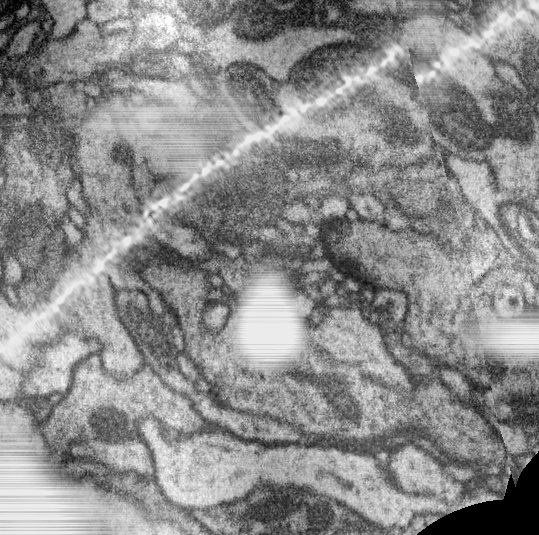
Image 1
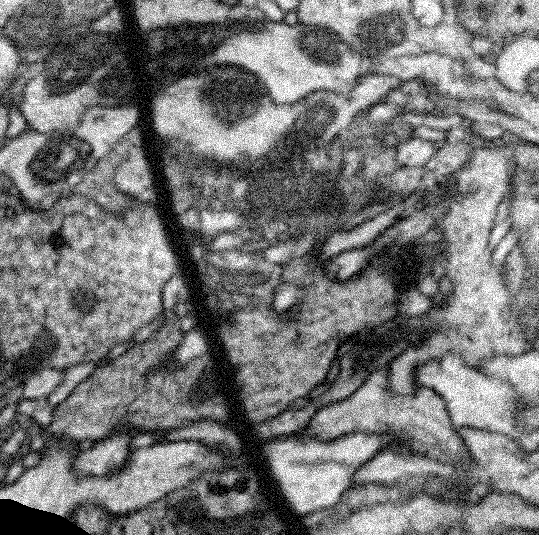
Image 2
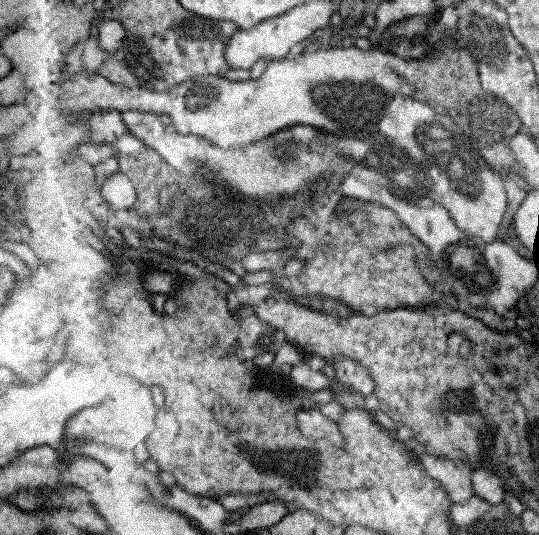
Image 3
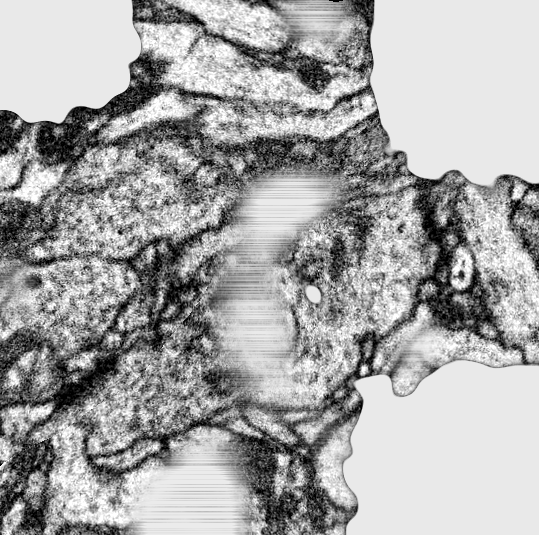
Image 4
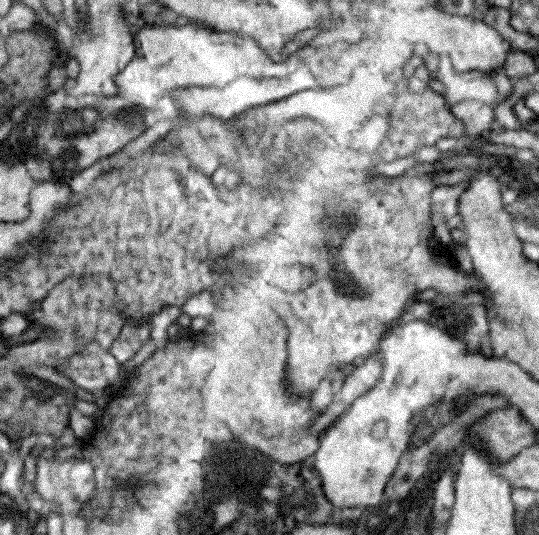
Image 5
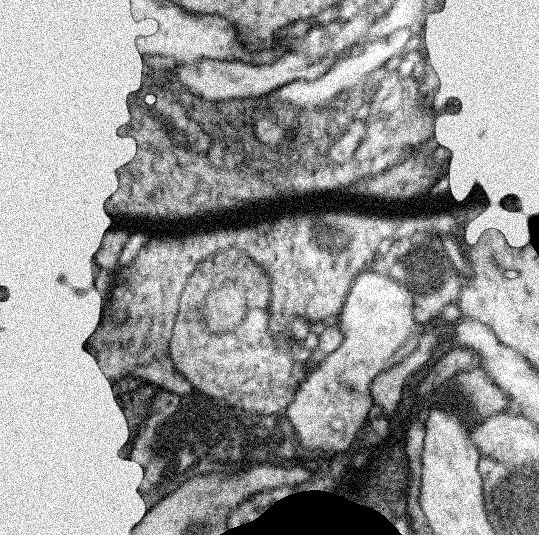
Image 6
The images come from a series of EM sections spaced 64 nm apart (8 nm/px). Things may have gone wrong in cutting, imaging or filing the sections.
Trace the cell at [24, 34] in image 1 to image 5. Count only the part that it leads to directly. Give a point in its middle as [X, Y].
[472, 46]

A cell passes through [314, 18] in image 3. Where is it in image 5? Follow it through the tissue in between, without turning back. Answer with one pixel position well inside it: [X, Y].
[272, 19]

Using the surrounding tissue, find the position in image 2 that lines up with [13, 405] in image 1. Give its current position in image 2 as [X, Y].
[514, 442]

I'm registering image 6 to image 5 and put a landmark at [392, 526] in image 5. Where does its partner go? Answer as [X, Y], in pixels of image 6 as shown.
[363, 473]

